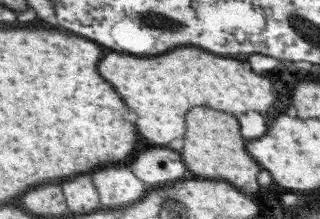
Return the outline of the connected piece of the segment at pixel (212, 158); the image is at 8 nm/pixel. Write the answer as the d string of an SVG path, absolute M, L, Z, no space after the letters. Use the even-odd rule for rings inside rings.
M198 106L191 107L185 113L184 121L185 134L180 157L187 172L205 179L225 181L242 193L257 190L259 166L245 152L243 138L239 136L239 123L236 115Z

